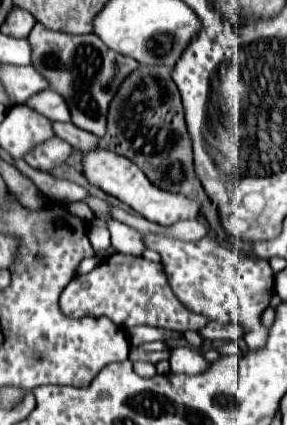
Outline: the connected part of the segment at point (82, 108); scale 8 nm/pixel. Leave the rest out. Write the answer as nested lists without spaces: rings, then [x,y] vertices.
[[[36,24],[28,36],[32,42],[32,66],[52,80],[52,90],[60,92],[72,112],[72,122],[96,136],[106,136],[108,108],[116,96],[120,84],[130,76],[140,64],[134,58],[112,52],[96,34],[74,36],[58,30],[50,30],[44,24]]]

